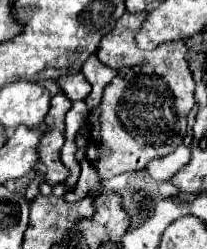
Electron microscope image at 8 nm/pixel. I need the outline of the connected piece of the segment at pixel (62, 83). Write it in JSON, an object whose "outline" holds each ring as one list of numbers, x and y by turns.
{"outline":[[75,73,75,75,61,75,57,79,59,89,65,93,67,99,71,101,85,101,91,93,91,85,87,83,87,79,83,77,83,73]]}

